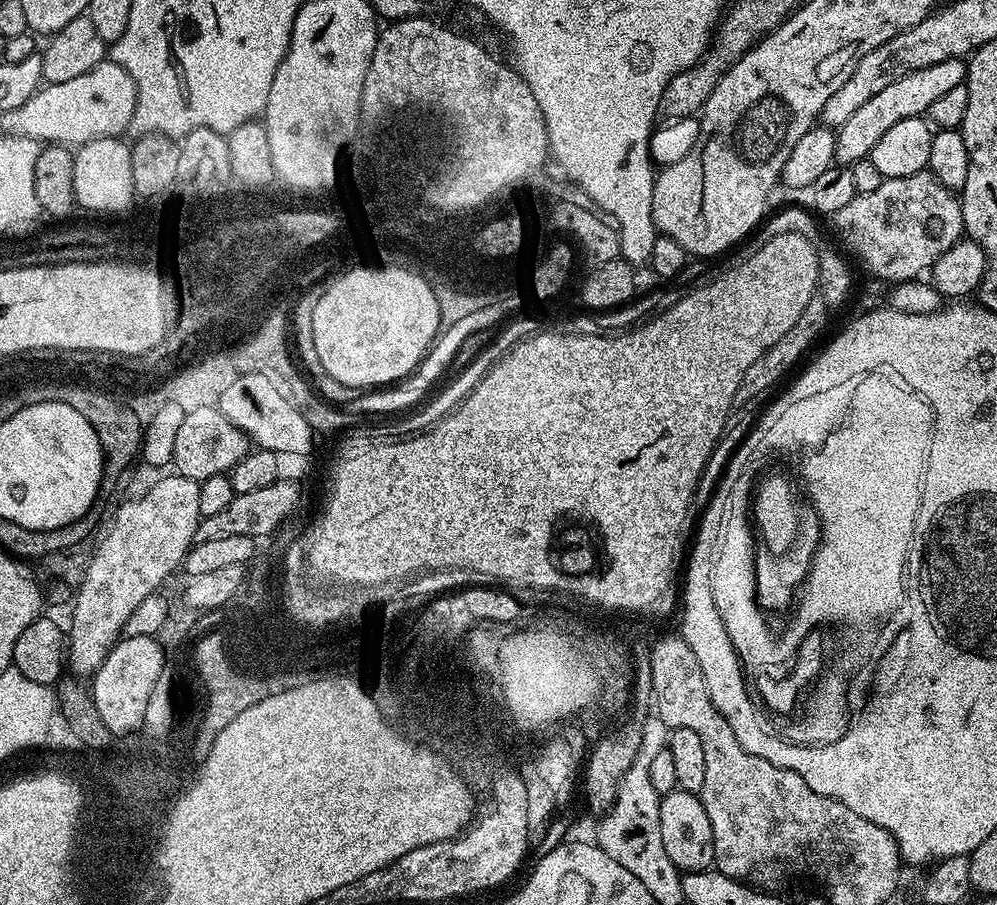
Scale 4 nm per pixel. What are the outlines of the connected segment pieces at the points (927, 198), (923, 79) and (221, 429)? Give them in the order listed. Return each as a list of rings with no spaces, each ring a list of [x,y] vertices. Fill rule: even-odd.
[[[927,170],[906,178],[886,178],[882,186],[870,194],[857,192],[847,206],[842,206],[842,210],[836,212],[834,223],[836,236],[845,244],[843,247],[847,255],[857,265],[860,263],[869,277],[893,285],[923,277],[932,269],[934,262],[938,262],[938,258],[942,258],[942,254],[946,254],[946,250],[950,250],[950,246],[957,244],[965,235],[959,195],[953,189],[942,186],[942,182],[938,182],[938,178]]]
[[[963,59],[938,62],[934,66],[926,66],[922,70],[914,70],[898,82],[890,82],[882,94],[874,94],[870,102],[864,103],[860,109],[854,110],[854,115],[836,132],[836,164],[851,166],[859,160],[867,160],[872,155],[874,146],[878,146],[878,138],[894,126],[894,122],[902,122],[902,118],[924,116],[933,102],[954,86],[965,83],[966,64]]]
[[[219,407],[185,412],[184,421],[174,438],[171,463],[179,475],[197,482],[211,476],[231,473],[232,468],[250,451],[250,441],[220,413]]]

